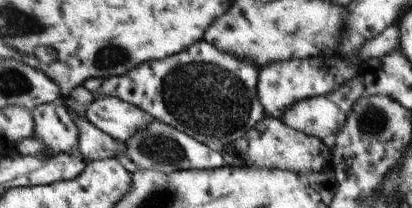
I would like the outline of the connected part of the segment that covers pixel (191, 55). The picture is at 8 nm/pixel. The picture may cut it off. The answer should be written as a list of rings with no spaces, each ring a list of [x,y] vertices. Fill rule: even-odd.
[[[201,40],[171,58],[141,64],[141,66],[133,68],[131,72],[127,72],[125,76],[87,79],[82,85],[97,98],[104,96],[124,100],[141,108],[143,112],[149,113],[159,122],[164,122],[185,132],[186,135],[196,138],[215,152],[223,153],[225,146],[233,144],[235,140],[245,136],[250,128],[257,126],[257,122],[266,116],[265,108],[261,106],[261,100],[257,96],[259,71],[259,66],[253,64],[251,60],[243,60],[233,54],[219,52],[215,46]]]

